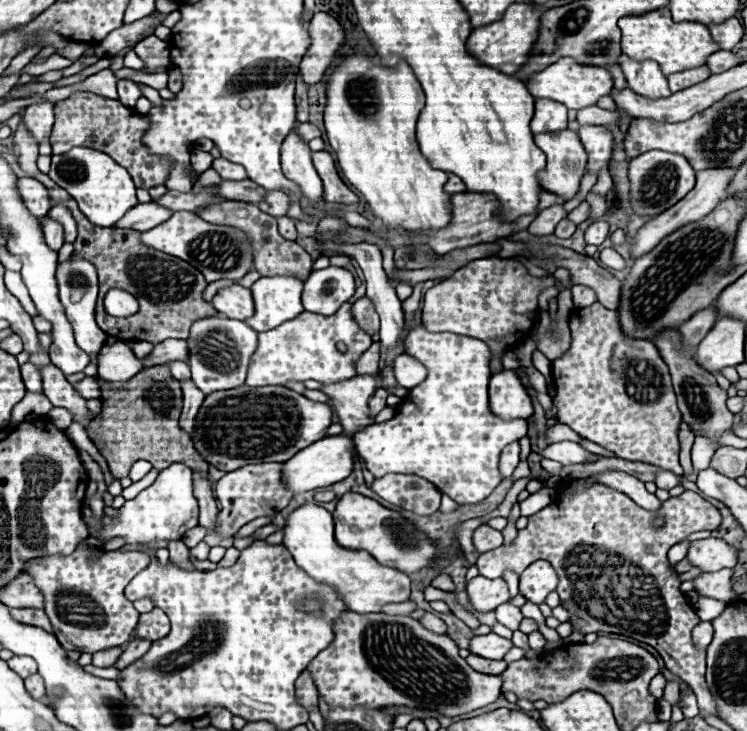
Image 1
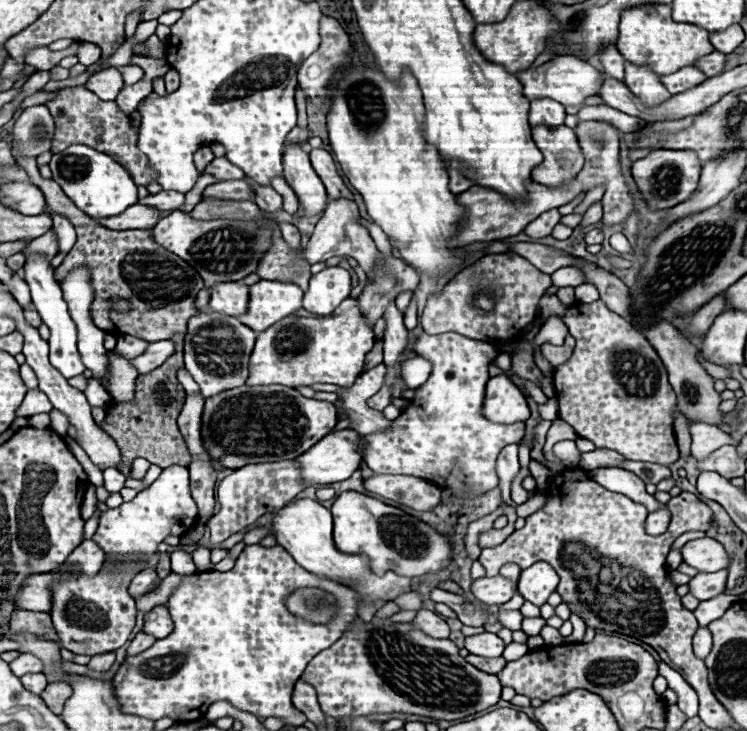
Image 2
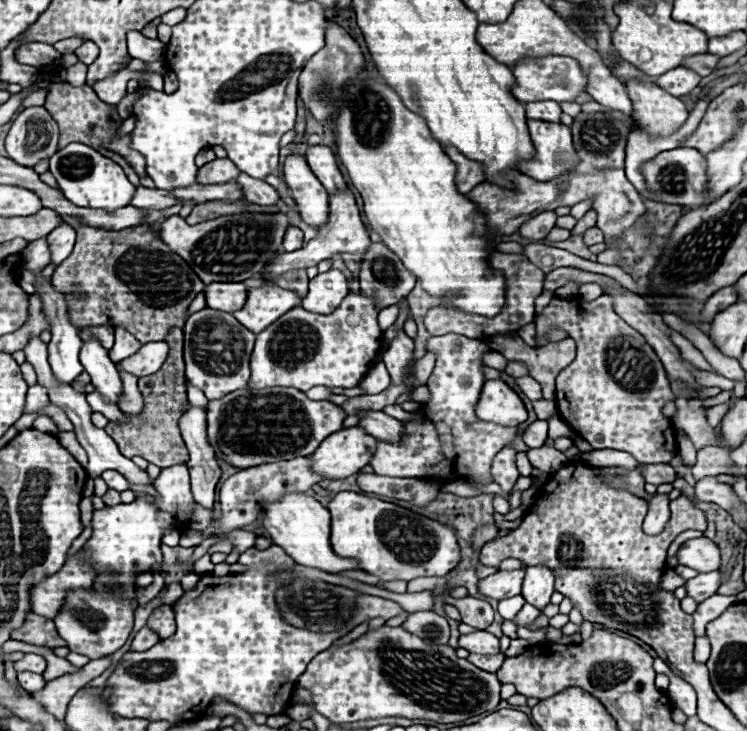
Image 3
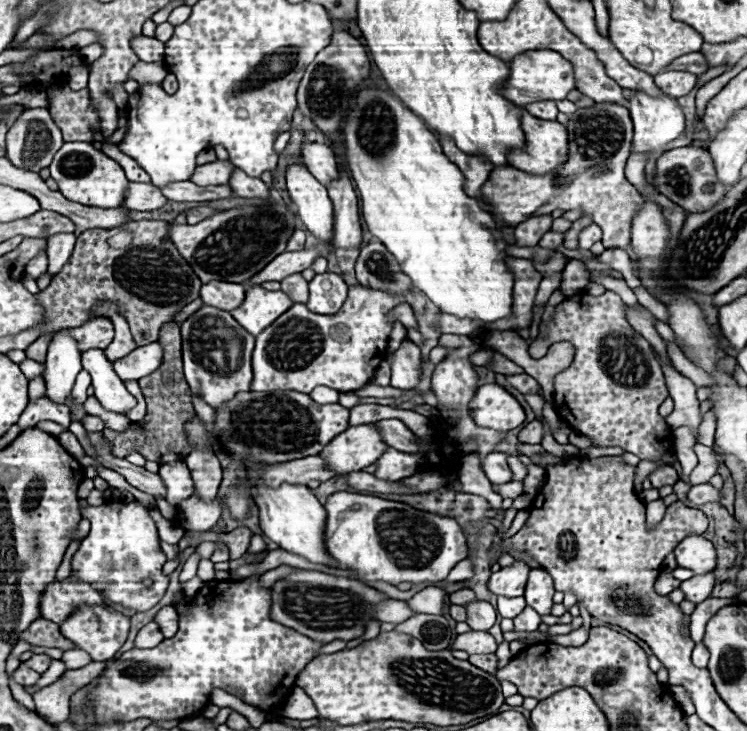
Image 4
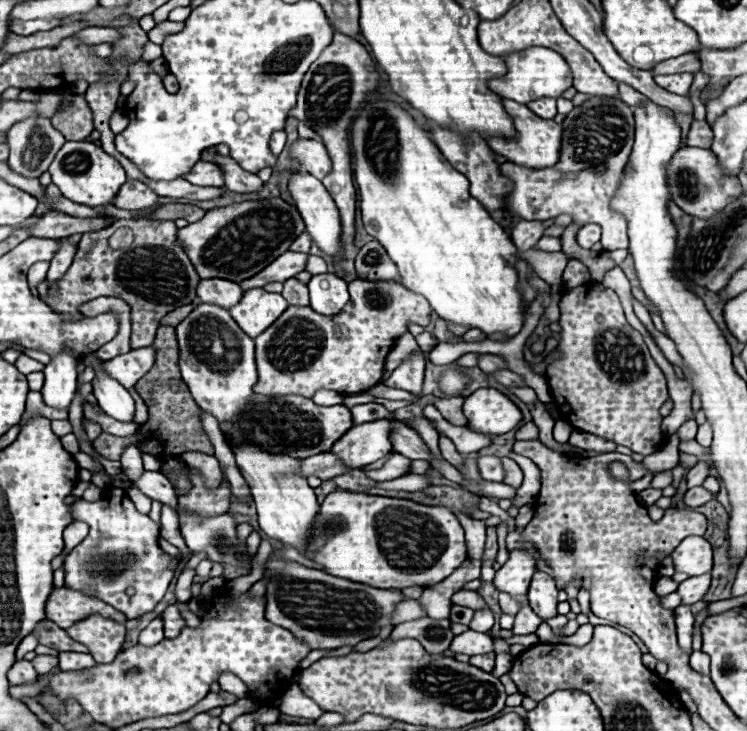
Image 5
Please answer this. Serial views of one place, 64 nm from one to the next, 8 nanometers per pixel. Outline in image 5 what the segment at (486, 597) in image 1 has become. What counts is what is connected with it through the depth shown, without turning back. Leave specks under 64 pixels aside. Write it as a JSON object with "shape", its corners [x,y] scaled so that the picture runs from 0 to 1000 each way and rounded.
{"shape":[[[683,752],[680,769],[664,782],[661,802],[664,807],[680,813],[704,813],[710,793],[718,782],[718,763],[707,752]]]}

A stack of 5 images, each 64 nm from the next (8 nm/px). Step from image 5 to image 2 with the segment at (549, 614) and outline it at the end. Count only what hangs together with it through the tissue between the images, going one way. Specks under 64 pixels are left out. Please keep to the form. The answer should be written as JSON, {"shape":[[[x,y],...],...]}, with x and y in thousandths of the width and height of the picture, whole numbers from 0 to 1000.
{"shape":[[[718,769],[710,777],[701,777],[693,793],[693,810],[701,815],[701,821],[718,829],[731,826],[744,802],[747,785],[731,769]]]}

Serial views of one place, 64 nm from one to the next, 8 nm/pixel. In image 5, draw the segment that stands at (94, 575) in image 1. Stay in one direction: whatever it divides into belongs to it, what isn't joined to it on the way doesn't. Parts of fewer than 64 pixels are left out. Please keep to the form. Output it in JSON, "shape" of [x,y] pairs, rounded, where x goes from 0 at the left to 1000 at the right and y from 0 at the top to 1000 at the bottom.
{"shape":[[[123,840],[115,848],[88,859],[91,870],[120,886],[120,895],[131,908],[150,906],[166,881],[169,856],[142,848],[134,840]]]}

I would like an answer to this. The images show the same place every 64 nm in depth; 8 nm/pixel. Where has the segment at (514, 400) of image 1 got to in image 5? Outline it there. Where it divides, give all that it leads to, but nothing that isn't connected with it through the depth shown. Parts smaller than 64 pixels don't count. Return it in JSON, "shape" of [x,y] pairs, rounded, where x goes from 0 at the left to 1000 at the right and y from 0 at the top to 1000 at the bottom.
{"shape":[[[643,531],[621,550],[627,583],[643,594],[669,596],[683,591],[699,575],[696,561],[667,534]]]}

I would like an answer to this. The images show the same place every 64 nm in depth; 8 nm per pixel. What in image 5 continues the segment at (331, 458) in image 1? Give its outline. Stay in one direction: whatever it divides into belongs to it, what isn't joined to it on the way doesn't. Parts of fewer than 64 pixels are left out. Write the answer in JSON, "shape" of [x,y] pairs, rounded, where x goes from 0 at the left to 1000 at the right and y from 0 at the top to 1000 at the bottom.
{"shape":[[[509,572],[477,580],[444,610],[442,618],[447,618],[469,640],[487,640],[525,618],[522,596],[525,580],[530,577],[530,572]]]}

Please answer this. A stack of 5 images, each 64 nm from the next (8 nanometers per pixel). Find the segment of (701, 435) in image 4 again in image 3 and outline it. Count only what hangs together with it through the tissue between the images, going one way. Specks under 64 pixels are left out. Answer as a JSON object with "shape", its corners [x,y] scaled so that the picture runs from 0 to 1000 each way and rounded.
{"shape":[[[961,553],[961,555],[956,555],[956,558],[950,558],[950,561],[945,564],[945,575],[948,575],[950,585],[959,585],[959,583],[964,580],[964,575],[967,575],[967,569],[969,569],[972,561],[975,561],[972,553]]]}

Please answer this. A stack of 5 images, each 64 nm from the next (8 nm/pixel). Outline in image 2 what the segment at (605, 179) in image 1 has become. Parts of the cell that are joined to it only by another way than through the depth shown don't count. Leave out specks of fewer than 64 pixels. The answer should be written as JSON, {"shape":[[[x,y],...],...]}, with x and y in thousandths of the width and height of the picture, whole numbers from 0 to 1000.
{"shape":[[[801,254],[787,261],[782,274],[770,285],[768,291],[782,293],[791,279],[806,272],[807,265],[809,256],[806,254]]]}

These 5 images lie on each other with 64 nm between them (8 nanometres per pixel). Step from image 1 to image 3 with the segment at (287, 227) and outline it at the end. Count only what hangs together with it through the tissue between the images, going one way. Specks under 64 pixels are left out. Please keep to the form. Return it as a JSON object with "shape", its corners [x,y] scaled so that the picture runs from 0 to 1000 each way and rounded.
{"shape":[[[388,309],[386,317],[383,317],[383,326],[380,326],[380,342],[383,345],[391,345],[391,342],[399,342],[404,337],[404,315],[396,312],[396,309]]]}

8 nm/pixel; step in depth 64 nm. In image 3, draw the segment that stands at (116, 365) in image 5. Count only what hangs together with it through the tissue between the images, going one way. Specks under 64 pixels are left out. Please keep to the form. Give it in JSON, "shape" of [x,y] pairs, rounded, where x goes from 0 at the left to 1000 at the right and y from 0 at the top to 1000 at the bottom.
{"shape":[[[198,468],[187,476],[187,482],[158,495],[158,501],[161,501],[161,506],[190,517],[190,514],[212,509],[214,501],[220,498],[222,487],[225,487],[225,471],[222,468]]]}

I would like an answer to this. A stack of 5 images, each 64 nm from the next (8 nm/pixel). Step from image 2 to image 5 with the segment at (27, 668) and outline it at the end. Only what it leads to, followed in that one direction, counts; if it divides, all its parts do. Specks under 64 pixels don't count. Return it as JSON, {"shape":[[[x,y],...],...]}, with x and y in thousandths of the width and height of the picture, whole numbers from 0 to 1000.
{"shape":[[[48,897],[43,908],[51,922],[64,922],[70,914],[78,911],[78,897]]]}

